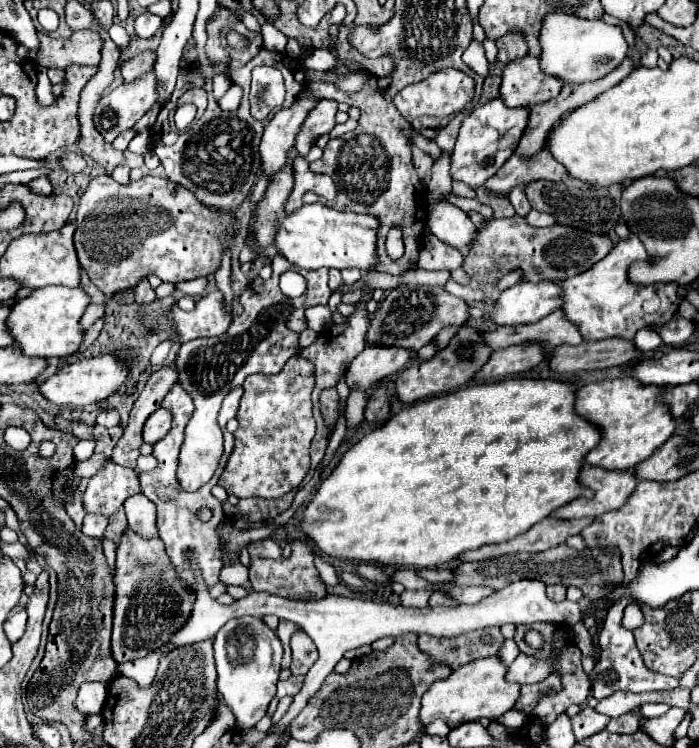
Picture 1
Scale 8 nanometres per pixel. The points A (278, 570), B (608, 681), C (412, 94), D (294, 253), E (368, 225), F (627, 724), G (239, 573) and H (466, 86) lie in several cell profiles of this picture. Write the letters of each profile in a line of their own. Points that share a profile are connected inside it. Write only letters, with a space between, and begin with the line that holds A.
A
B
C H
D E
F
G

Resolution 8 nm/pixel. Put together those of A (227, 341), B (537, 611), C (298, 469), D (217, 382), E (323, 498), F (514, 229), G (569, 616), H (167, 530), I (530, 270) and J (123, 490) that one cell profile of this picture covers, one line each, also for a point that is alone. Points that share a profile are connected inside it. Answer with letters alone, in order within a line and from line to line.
A D
B G
C
E
F I
H
J

